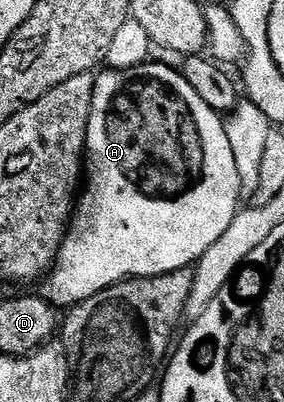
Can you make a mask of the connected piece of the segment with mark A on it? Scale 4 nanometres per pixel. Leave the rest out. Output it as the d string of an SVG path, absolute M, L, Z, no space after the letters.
M144 63L133 67L132 69L113 69L110 67L104 68L102 72L96 76L95 90L93 91L93 107L89 115L89 127L87 128L87 148L85 150L85 184L82 186L81 192L77 197L75 212L71 218L70 226L67 230L67 235L63 239L62 245L59 246L59 254L54 265L51 266L46 274L45 280L42 282L42 296L46 297L52 305L56 307L70 307L79 305L85 299L89 299L93 295L97 295L103 289L109 288L110 285L115 285L119 281L126 281L129 277L156 277L162 273L172 273L178 269L185 269L194 266L201 255L205 255L205 251L209 251L209 247L213 247L213 243L217 243L217 239L221 239L221 235L225 231L225 227L229 227L229 223L233 223L235 214L241 208L242 185L241 178L237 173L237 164L234 159L233 150L229 145L229 135L224 118L213 111L213 107L209 107L209 103L205 103L205 99L201 99L201 95L197 95L197 91L193 91L193 87L189 87L189 83L184 79L182 72L178 68L170 69L167 65L151 65L152 63Z

